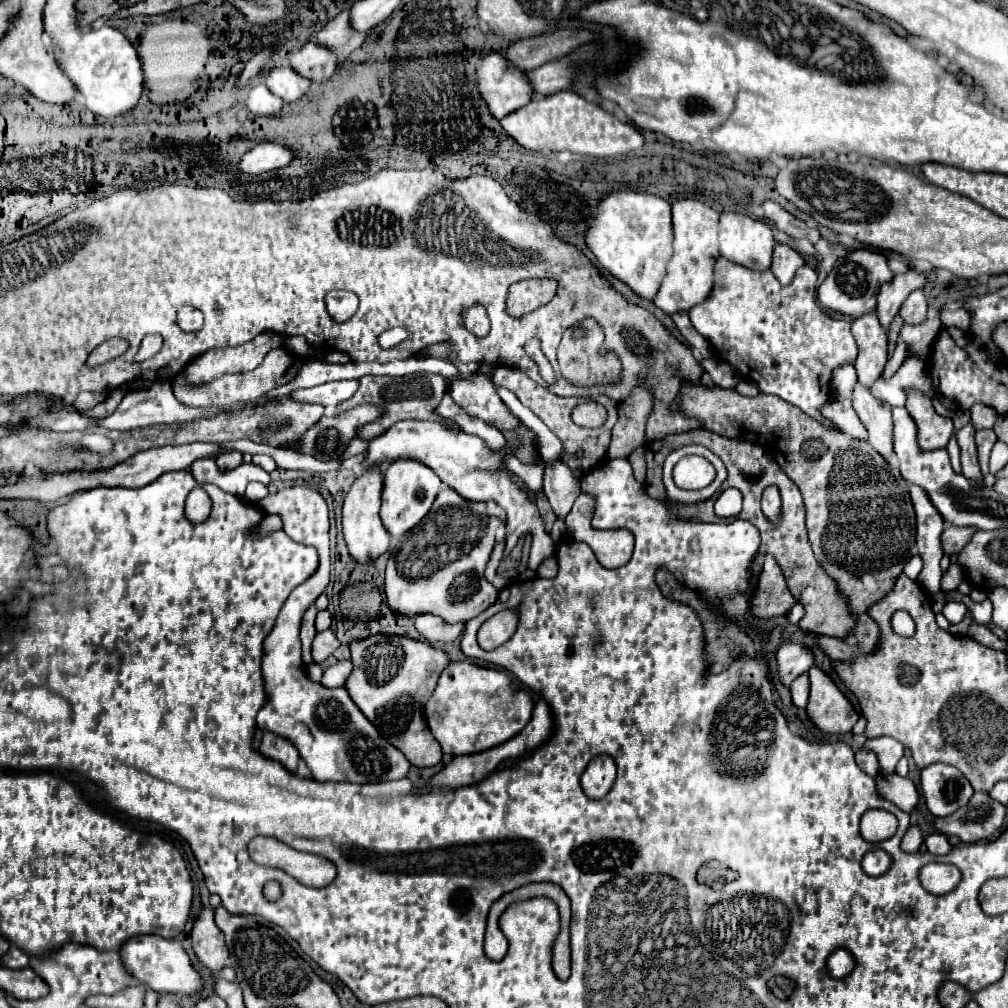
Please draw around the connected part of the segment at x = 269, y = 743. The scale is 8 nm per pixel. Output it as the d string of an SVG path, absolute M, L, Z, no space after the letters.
M264 733L258 751L260 751L264 757L282 763L282 765L284 765L288 771L292 771L292 773L296 771L298 761L300 761L300 755L298 755L296 747L294 747L290 741L282 739L282 737L276 737L274 733Z

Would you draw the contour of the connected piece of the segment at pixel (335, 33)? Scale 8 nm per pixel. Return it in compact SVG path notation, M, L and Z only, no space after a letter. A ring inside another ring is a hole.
M342 11L338 17L328 21L328 25L314 37L318 45L324 45L324 49L330 49L336 55L338 65L342 65L348 55L362 45L362 41L368 37L368 33L358 33L350 29L348 25L348 11Z

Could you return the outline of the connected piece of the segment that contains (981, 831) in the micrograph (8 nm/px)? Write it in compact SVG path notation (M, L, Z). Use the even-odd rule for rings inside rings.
M974 793L970 803L948 817L934 819L934 825L944 835L956 835L962 843L976 843L992 837L1006 819L1006 805L992 799L988 793Z

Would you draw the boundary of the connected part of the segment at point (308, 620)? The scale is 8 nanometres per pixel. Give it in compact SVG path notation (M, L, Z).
M310 605L306 609L306 613L302 615L302 627L300 627L300 641L302 641L302 659L304 663L312 663L312 657L310 657L310 645L312 645L312 639L316 635L316 629L314 629L314 619L316 619L316 605Z

